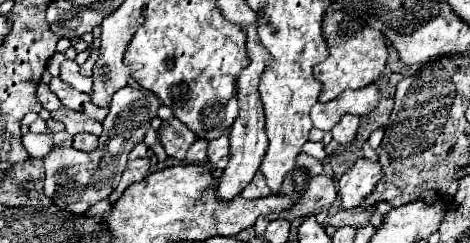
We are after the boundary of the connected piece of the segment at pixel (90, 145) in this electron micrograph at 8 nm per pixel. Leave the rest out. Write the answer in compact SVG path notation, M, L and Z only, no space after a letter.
M76 134L74 136L74 148L76 150L92 152L92 150L96 150L96 146L98 146L98 138L92 134Z

